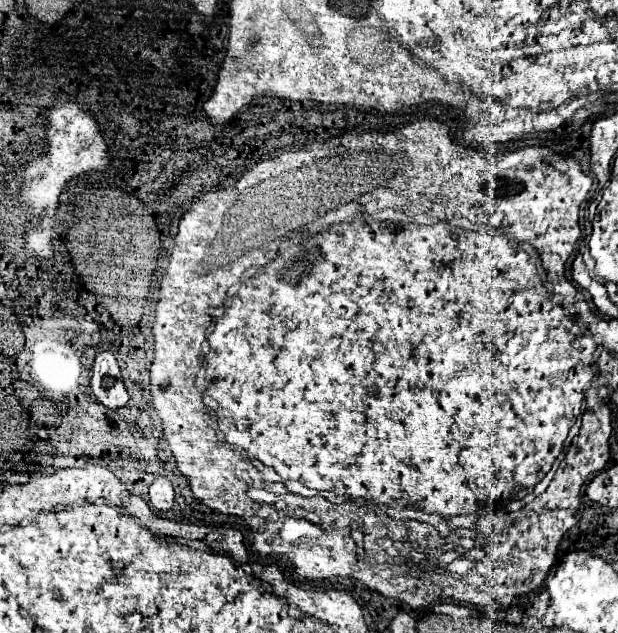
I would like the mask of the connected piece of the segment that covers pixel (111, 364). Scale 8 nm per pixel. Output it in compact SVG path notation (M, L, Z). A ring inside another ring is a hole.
M102 352L96 356L94 366L92 366L90 390L106 408L126 406L128 392L126 392L118 362L112 352Z

